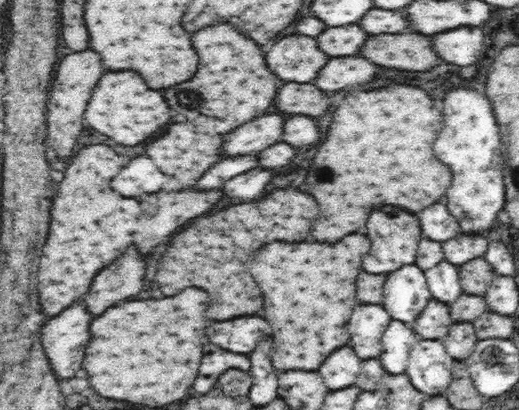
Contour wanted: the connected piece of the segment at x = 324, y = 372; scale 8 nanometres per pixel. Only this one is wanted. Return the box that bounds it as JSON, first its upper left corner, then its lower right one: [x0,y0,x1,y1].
[319,348,361,390]

